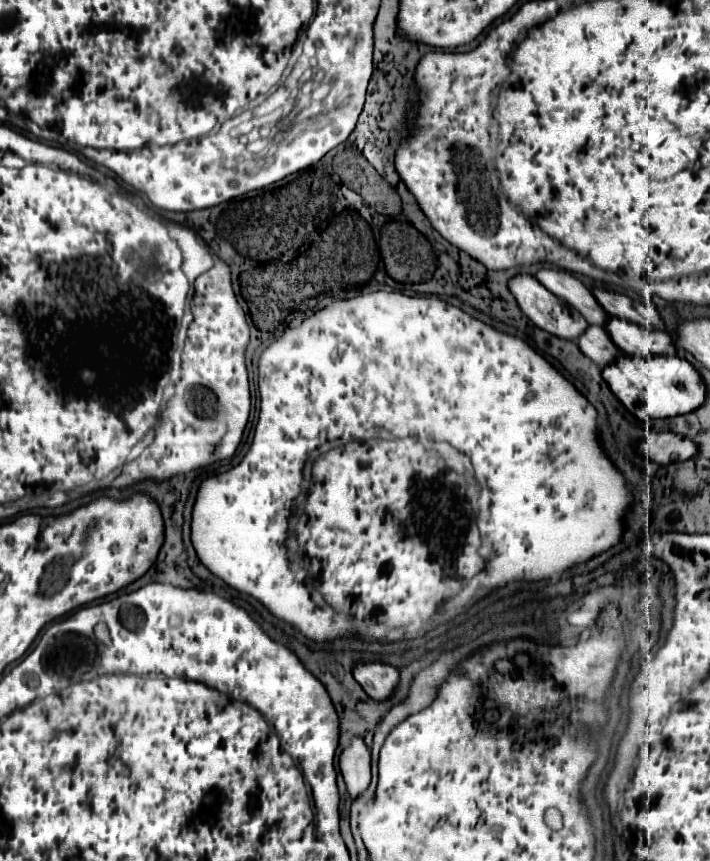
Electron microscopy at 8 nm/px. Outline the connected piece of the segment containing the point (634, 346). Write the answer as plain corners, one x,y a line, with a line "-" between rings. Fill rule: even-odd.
608,317
608,325
604,325
614,345
626,355
674,355
676,347
672,345
672,337
666,331
642,331
640,325
630,321
620,321
620,317

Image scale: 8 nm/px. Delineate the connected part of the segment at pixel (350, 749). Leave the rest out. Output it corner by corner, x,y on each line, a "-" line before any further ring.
352,737
350,745
340,755
340,771
348,793
356,797
370,783
370,749
362,737

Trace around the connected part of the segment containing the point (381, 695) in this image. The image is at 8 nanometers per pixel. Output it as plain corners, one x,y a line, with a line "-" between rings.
382,661
354,665
354,679
372,699
386,699
398,685
398,671

